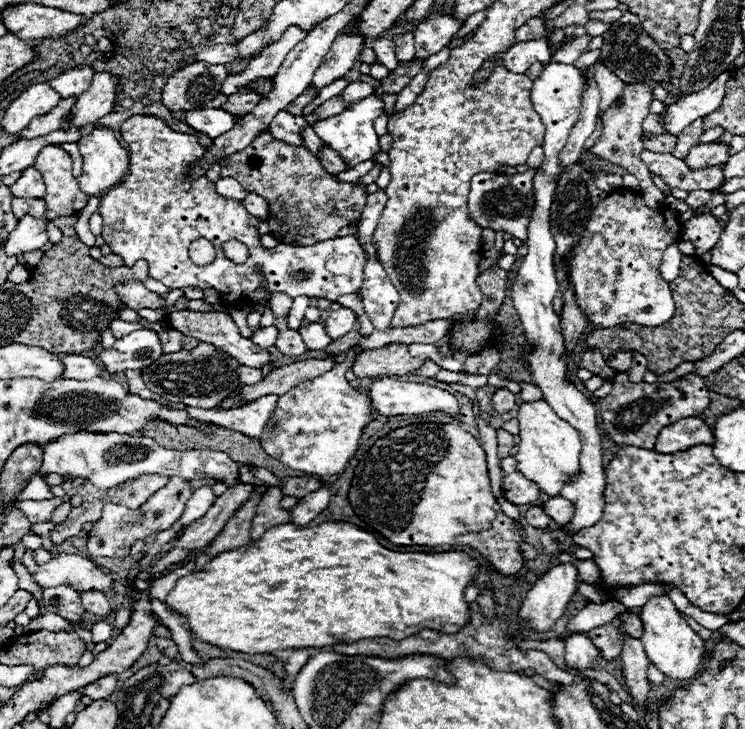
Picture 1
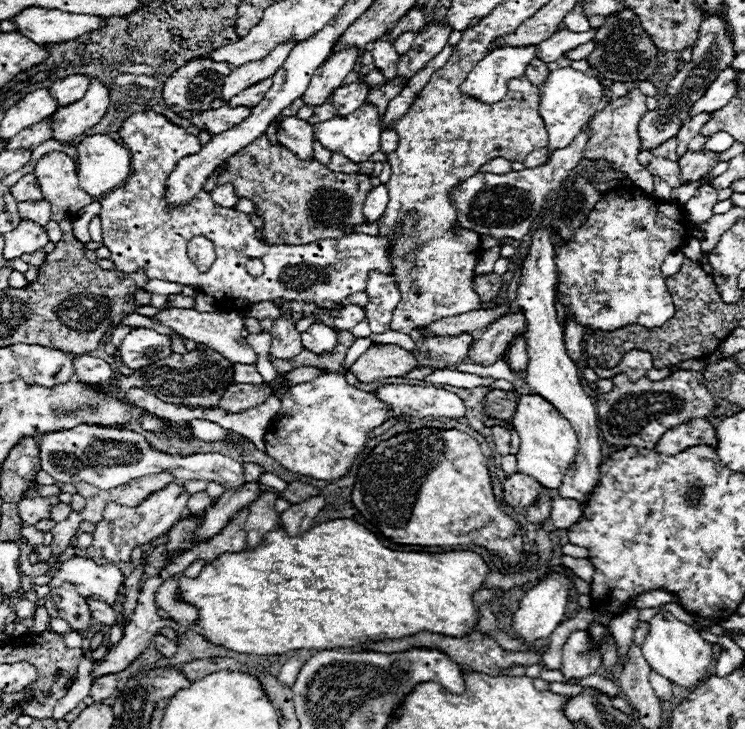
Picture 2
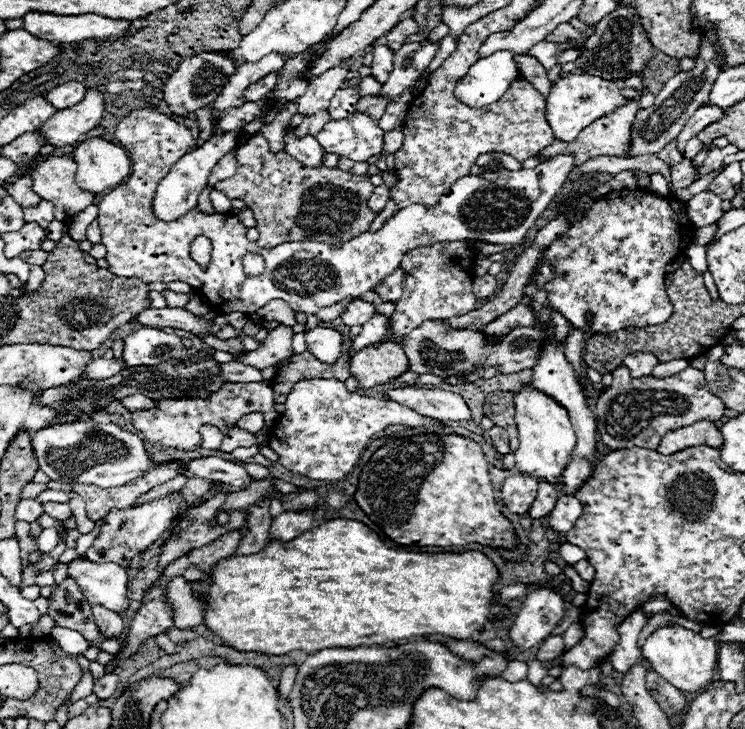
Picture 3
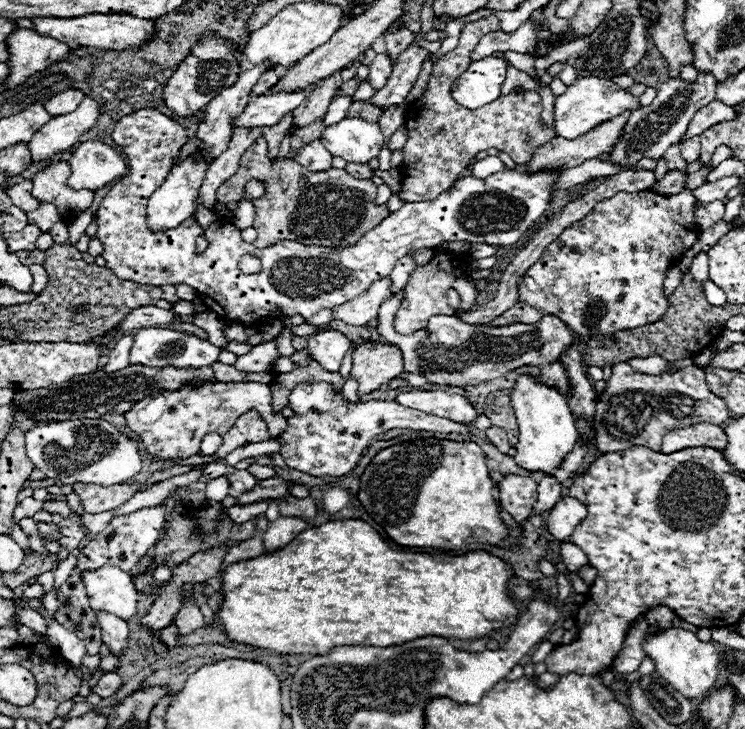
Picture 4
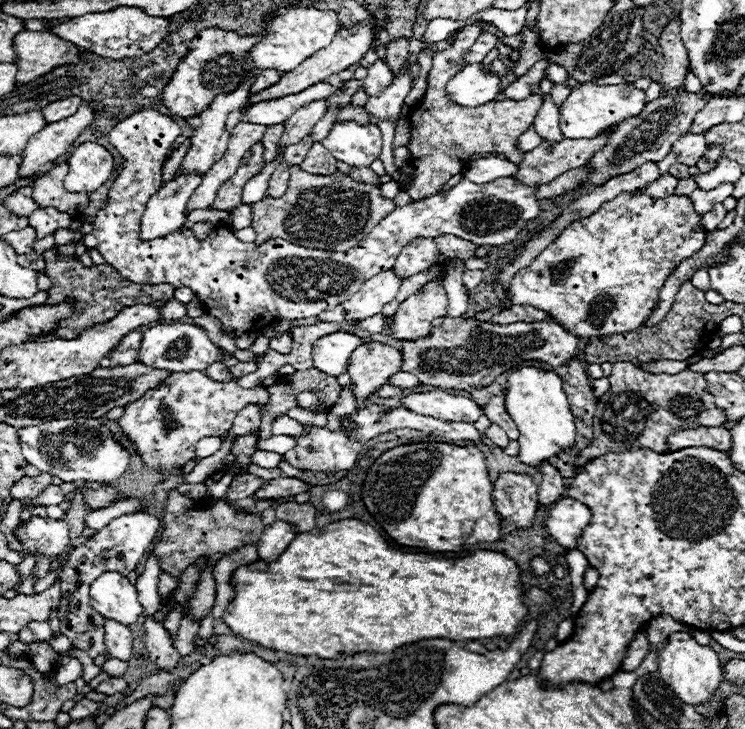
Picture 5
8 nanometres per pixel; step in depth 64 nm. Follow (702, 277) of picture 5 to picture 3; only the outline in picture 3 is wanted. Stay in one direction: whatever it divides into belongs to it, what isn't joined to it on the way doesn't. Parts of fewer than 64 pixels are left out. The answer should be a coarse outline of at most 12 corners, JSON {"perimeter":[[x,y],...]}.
{"perimeter":[[686,246],[686,258],[696,272],[708,270],[706,246]]}

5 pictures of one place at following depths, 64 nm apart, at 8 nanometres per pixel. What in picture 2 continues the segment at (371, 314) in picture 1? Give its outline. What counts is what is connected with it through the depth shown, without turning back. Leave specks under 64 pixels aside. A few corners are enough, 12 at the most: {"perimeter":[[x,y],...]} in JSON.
{"perimeter":[[370,272],[366,318],[374,334],[390,330],[400,302],[394,276]]}

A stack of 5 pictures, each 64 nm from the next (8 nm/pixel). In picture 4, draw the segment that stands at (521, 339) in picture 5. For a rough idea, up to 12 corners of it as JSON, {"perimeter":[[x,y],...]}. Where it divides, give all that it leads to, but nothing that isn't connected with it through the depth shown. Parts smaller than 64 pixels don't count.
{"perimeter":[[402,294],[380,304],[380,334],[404,370],[464,386],[554,362],[574,332],[546,314],[504,328],[444,318],[402,336]]}

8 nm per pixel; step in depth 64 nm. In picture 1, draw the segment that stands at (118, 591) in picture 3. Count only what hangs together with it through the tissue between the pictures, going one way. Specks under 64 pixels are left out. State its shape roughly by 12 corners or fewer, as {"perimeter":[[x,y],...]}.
{"perimeter":[[34,550],[22,564],[40,588],[72,586],[76,592],[110,592],[112,576],[82,554],[56,554],[36,564]]}

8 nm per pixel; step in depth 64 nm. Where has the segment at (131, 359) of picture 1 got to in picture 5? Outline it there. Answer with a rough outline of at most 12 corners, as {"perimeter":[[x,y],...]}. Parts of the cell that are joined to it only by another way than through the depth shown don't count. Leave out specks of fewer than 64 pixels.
{"perimeter":[[200,326],[142,332],[138,358],[152,368],[204,372],[220,350]]}

